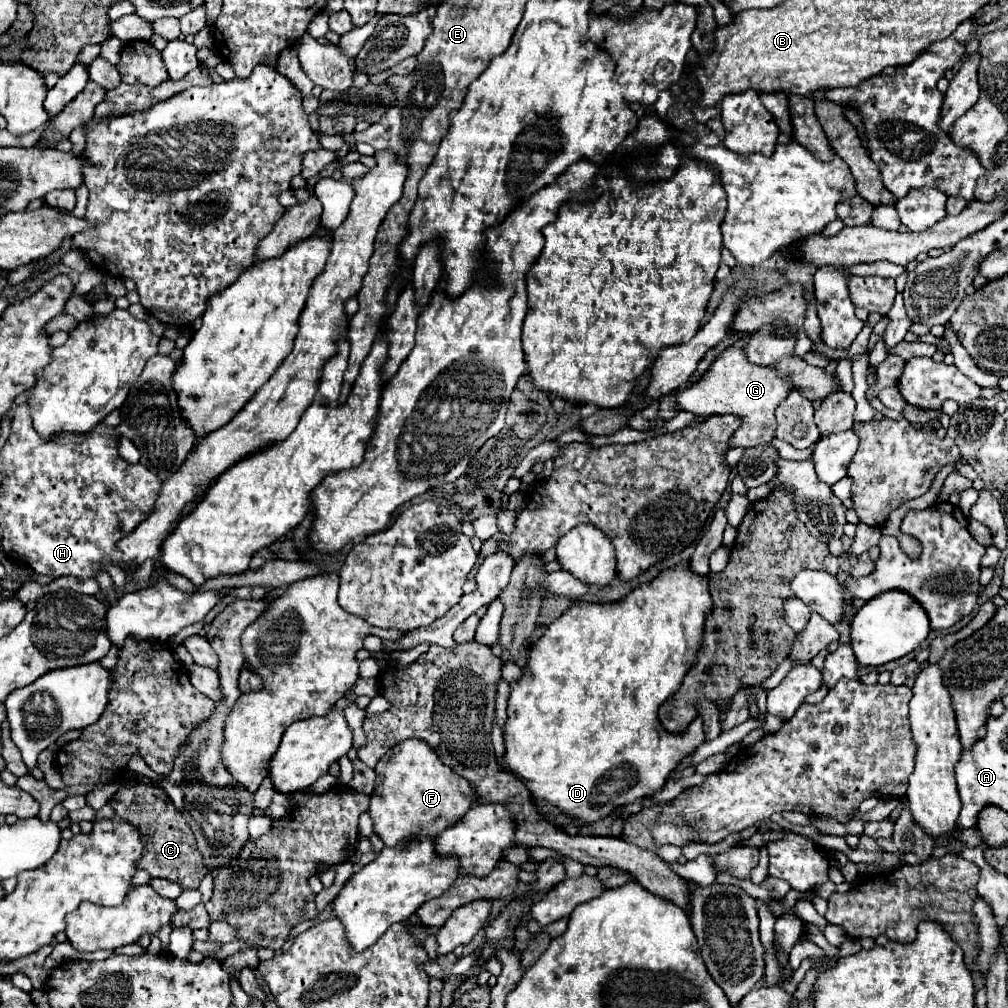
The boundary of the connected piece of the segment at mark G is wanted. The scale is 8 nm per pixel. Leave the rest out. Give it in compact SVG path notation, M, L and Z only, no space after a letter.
M746 336L740 338L732 348L726 348L712 366L704 372L700 380L674 392L676 410L692 412L698 418L714 416L714 414L732 414L742 418L738 432L730 438L730 448L752 448L758 444L766 444L774 438L776 432L776 406L788 396L790 382L782 380L772 366L756 366L746 360L742 346L746 344Z

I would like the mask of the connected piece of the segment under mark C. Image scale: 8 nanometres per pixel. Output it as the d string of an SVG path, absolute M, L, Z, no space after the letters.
M136 784L132 788L120 788L108 800L108 804L122 820L134 824L134 828L138 828L142 836L142 842L146 842L146 852L142 852L138 868L146 870L152 878L176 882L178 886L182 886L182 890L196 890L200 886L202 878L208 874L208 866L204 864L202 852L196 846L190 826L186 824L186 820L182 820L182 814L178 812L178 808L174 808L166 792L150 784Z

